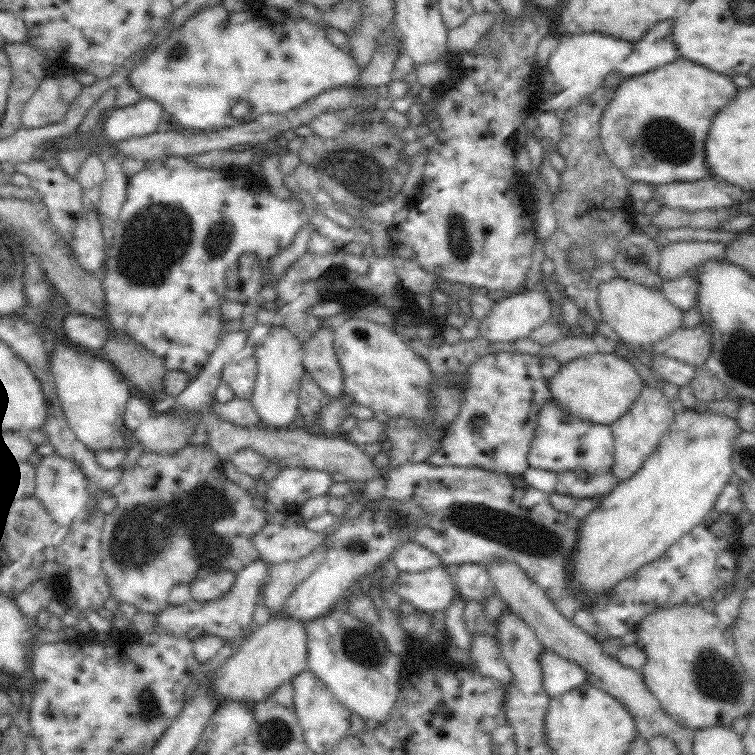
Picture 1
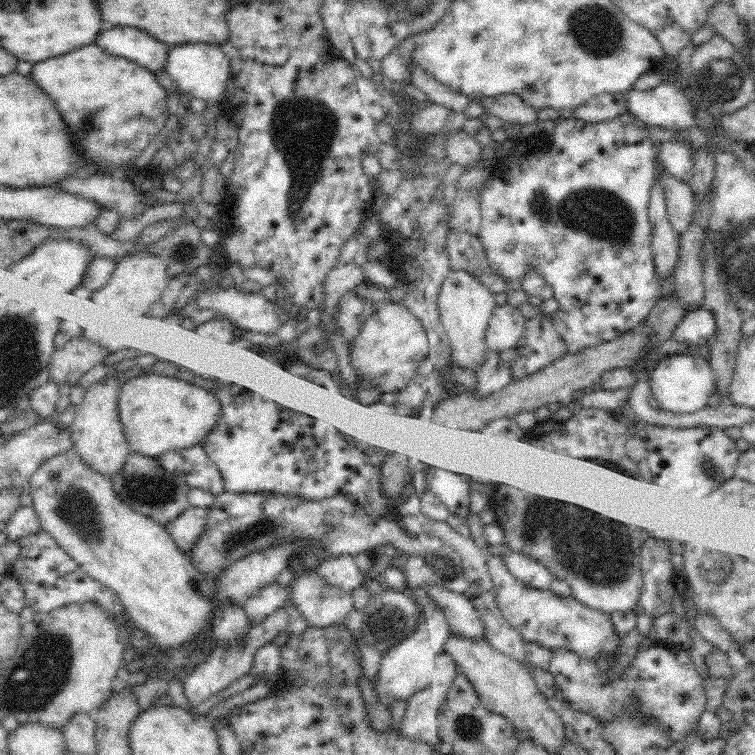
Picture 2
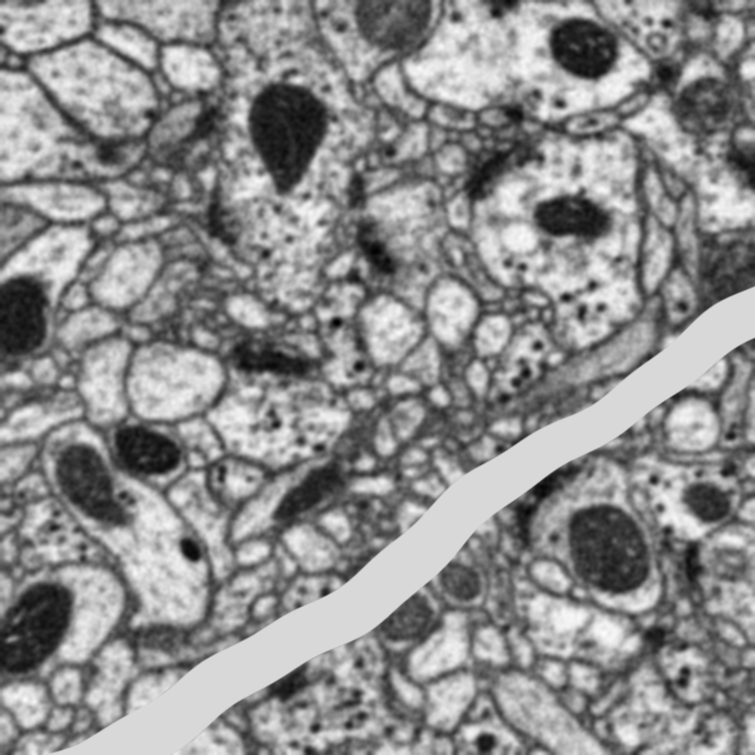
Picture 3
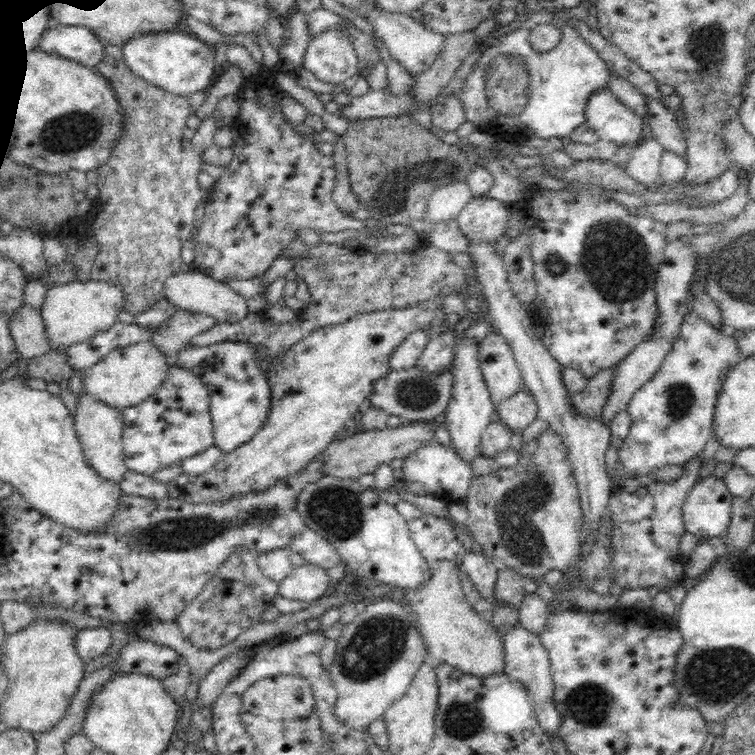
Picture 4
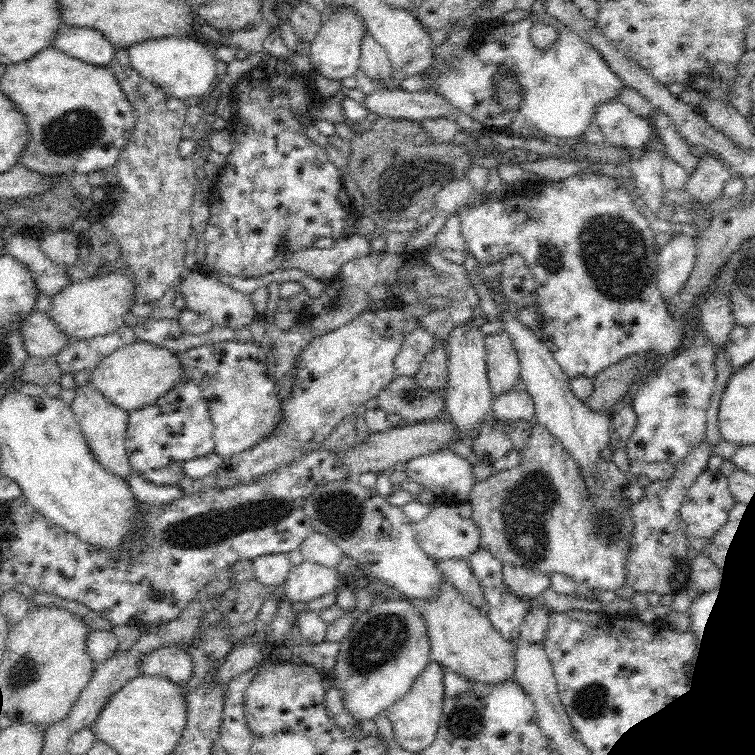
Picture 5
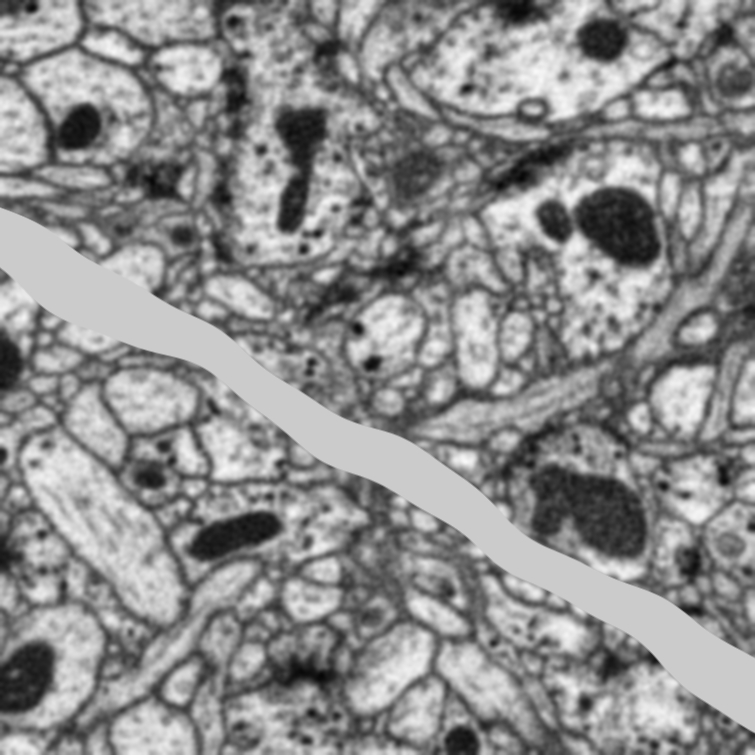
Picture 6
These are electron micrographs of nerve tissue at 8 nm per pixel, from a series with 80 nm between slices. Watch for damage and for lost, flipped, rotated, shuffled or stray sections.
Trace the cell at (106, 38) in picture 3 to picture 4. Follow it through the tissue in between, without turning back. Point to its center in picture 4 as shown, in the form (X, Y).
(78, 44)

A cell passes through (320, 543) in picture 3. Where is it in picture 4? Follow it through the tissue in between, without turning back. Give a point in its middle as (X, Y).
(309, 583)

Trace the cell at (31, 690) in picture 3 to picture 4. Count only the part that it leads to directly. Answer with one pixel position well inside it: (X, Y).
(15, 751)

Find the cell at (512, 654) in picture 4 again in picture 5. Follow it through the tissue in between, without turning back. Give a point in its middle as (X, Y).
(533, 672)

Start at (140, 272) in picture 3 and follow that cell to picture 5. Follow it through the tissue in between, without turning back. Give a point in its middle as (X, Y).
(85, 310)

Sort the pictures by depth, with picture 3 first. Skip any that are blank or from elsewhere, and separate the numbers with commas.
3, 2, 6, 1, 5, 4

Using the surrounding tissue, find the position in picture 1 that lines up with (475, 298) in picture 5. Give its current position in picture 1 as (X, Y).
(290, 288)

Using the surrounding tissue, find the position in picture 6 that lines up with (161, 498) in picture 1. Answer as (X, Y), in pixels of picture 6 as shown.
(589, 477)

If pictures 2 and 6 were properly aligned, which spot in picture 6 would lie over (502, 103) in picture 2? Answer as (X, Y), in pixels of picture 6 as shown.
(503, 125)

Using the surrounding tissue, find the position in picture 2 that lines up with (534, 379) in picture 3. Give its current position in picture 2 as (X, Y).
(547, 371)

